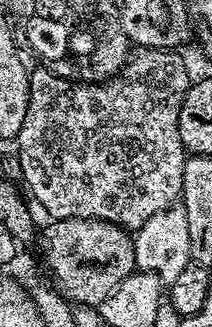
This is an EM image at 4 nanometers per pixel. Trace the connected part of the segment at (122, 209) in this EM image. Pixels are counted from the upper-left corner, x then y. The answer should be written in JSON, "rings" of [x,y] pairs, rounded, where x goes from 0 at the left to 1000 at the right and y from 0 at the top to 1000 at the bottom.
{"rings":[[[717,144],[623,153],[566,217],[580,242],[505,269],[330,272],[311,254],[241,239],[236,223],[142,220],[137,321],[80,422],[80,471],[104,557],[127,560],[137,596],[146,581],[142,606],[165,606],[245,673],[472,670],[632,713],[703,664],[849,606],[854,529],[887,465],[854,431],[844,361],[910,232],[844,165],[825,150],[745,156]]]}

